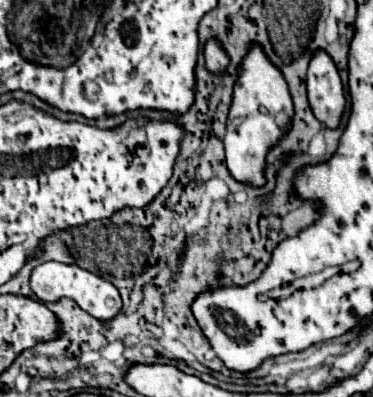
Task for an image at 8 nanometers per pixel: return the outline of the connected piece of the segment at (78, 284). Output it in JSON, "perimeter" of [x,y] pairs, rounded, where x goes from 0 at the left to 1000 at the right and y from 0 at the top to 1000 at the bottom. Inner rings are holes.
{"perimeter":[[[118,660],[107,670],[97,670],[80,690],[80,725],[86,736],[113,756],[113,761],[150,761],[161,756],[166,746],[177,751],[193,751],[220,781],[231,781],[241,796],[284,811],[284,806],[300,806],[322,776],[327,776],[327,756],[322,756],[322,741],[316,730],[284,710],[279,700],[247,690],[247,685],[231,685],[198,665],[161,665],[161,660]]]}

